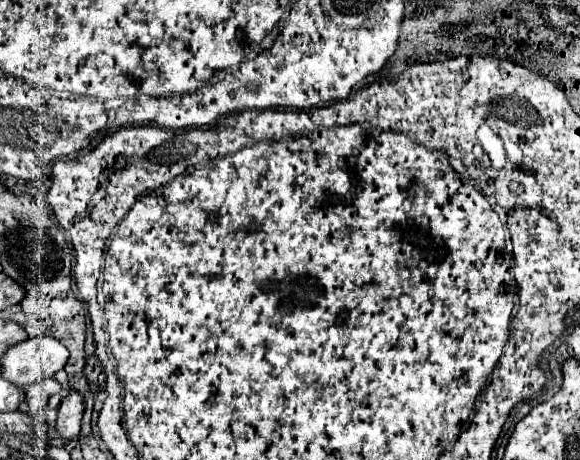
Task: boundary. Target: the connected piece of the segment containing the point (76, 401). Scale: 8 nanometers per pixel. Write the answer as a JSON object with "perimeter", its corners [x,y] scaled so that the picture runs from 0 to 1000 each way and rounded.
{"perimeter":[[[121,854],[107,867],[100,885],[100,911],[97,911],[97,937],[107,954],[131,954],[138,941],[138,915],[145,898],[145,872],[134,854]]]}

